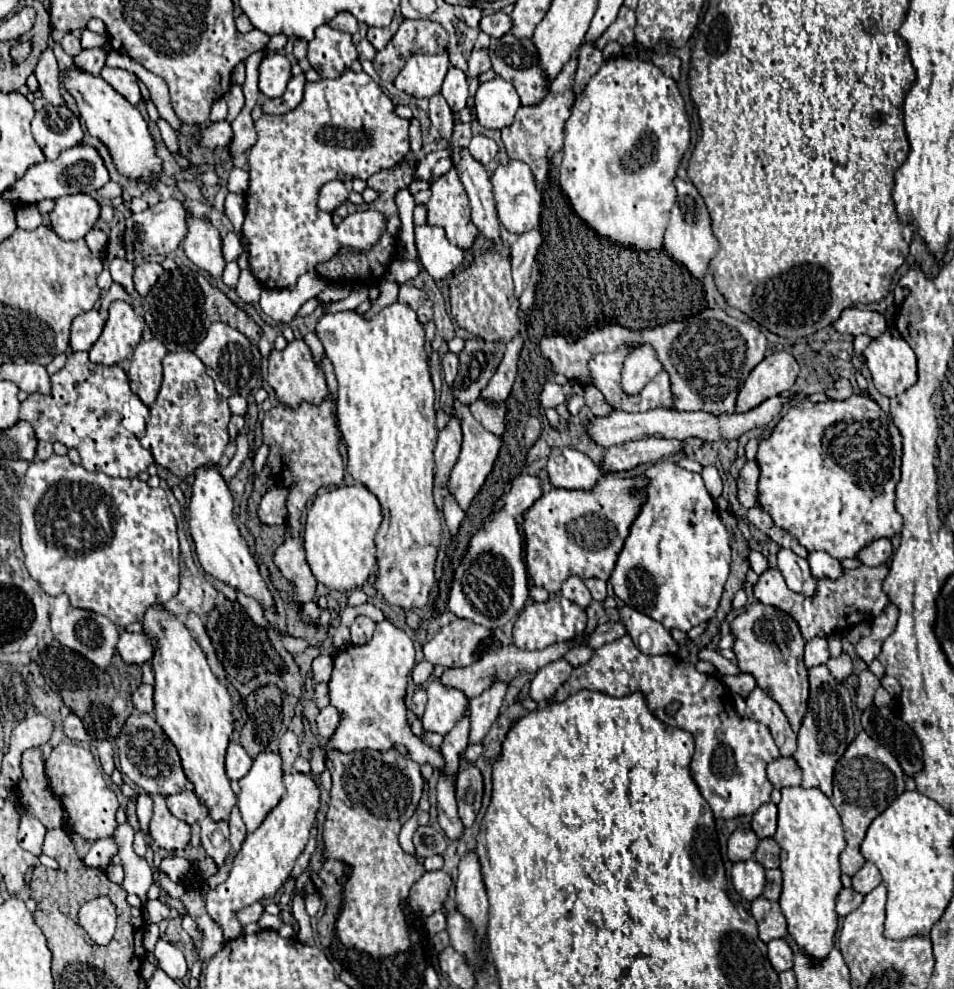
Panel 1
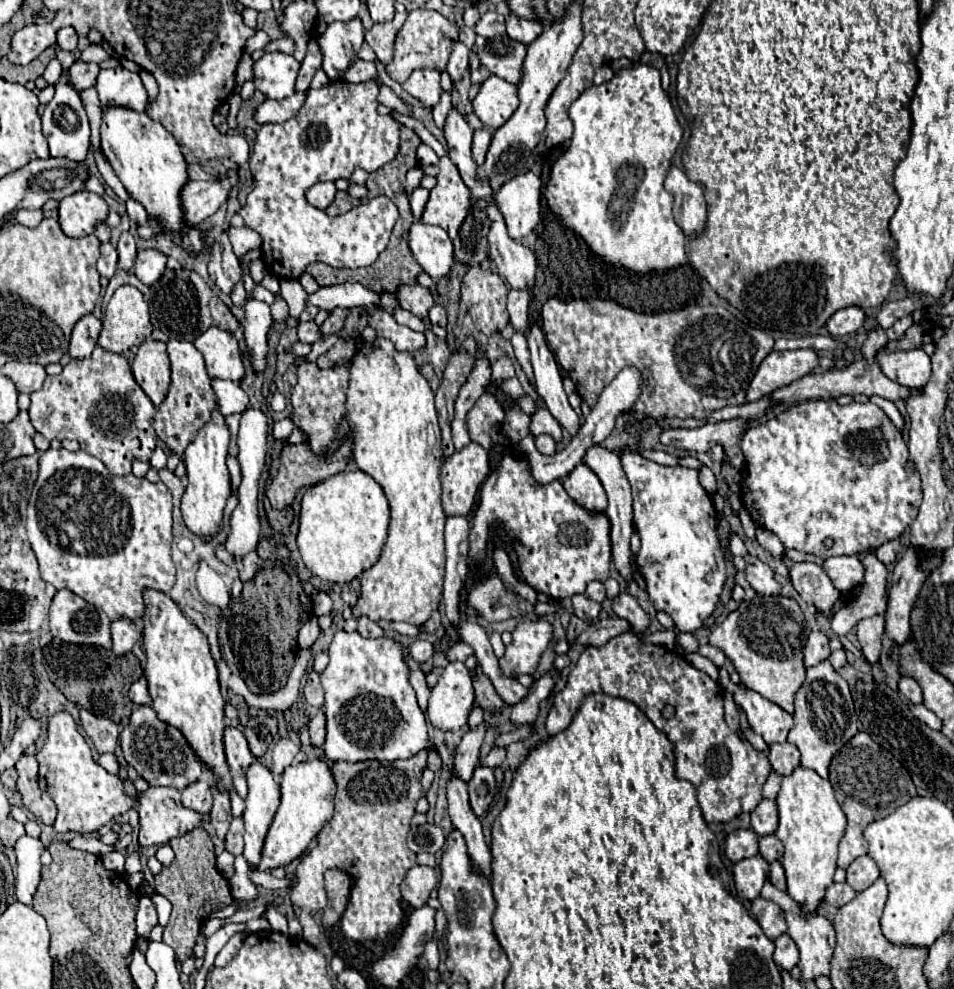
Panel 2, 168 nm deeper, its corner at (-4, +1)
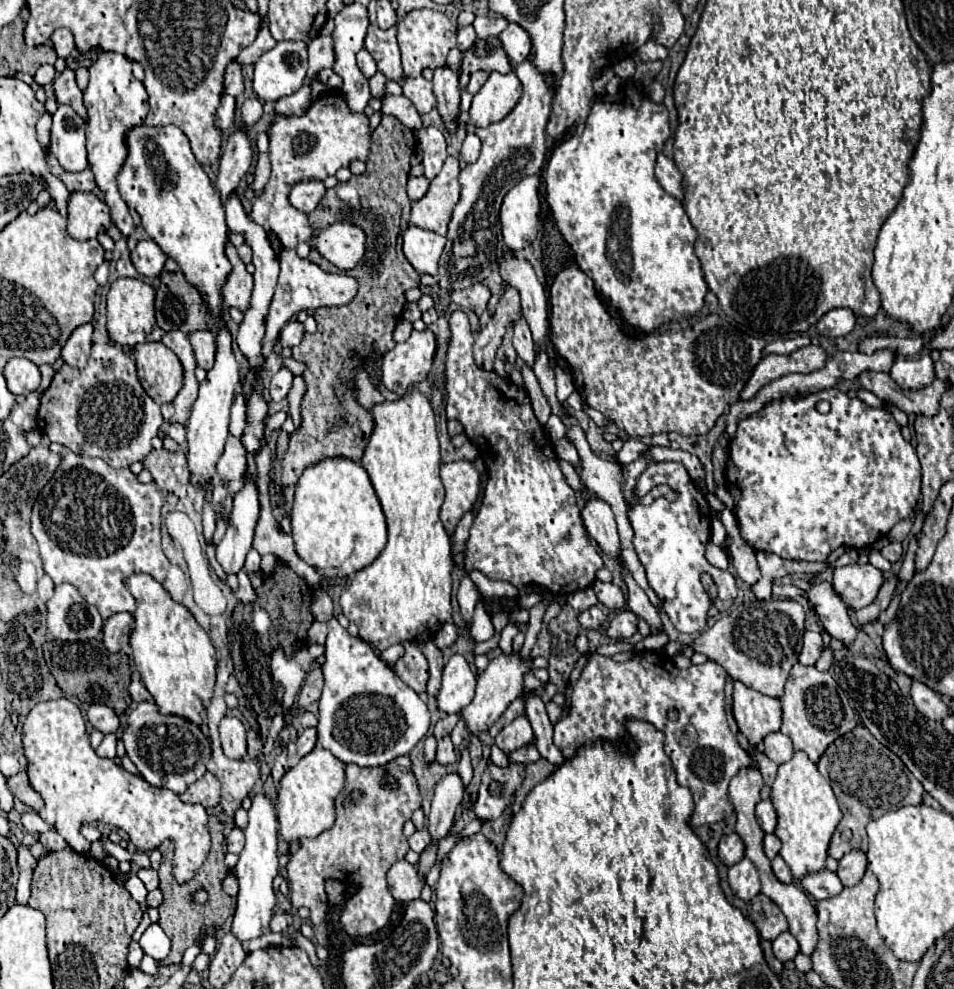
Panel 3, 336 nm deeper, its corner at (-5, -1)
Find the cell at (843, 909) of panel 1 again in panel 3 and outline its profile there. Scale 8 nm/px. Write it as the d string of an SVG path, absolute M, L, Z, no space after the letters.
M823 870L823 872L817 872L817 874L809 874L799 884L815 900L833 898L833 896L841 894L841 890L843 890L843 884L837 878L837 874L833 874L829 870Z

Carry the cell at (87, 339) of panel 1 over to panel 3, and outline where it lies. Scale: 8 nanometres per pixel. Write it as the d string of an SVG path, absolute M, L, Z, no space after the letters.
M85 324L79 326L67 340L67 344L61 350L61 358L65 360L65 364L73 366L73 368L85 368L89 354L91 354L91 332L93 326Z

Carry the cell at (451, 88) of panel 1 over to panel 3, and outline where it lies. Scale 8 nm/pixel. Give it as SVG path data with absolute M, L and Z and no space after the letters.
M473 26L459 28L459 32L457 32L457 48L461 52L465 52L465 50L469 50L469 46L473 46L473 42L475 42L475 30L473 30Z

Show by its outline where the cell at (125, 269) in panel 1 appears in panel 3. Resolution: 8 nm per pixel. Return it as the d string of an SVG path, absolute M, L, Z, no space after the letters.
M101 52L97 62L89 68L89 86L83 92L85 106L89 110L89 124L87 124L87 150L89 150L89 166L95 174L97 186L105 192L105 202L111 208L111 218L115 226L121 230L125 238L129 238L135 230L129 208L117 190L117 172L121 170L127 148L125 148L125 134L137 124L145 122L149 112L149 100L145 86L135 80L131 74L131 60L117 52Z

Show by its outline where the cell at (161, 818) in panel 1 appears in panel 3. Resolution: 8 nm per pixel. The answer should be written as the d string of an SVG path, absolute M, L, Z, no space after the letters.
M59 698L59 700L49 700L49 702L37 704L37 706L29 712L27 722L25 722L25 726L23 726L23 748L25 748L27 774L29 774L31 788L33 788L35 792L39 792L41 798L45 800L45 810L41 810L41 818L43 818L47 824L51 824L51 826L57 830L57 834L61 834L69 844L73 844L73 840L69 840L69 836L73 836L75 830L79 830L79 826L85 824L85 822L105 822L105 824L111 824L111 826L117 826L117 828L125 830L125 832L129 834L131 842L135 844L135 848L141 850L141 852L145 852L145 854L149 854L151 850L159 848L159 844L161 844L163 840L173 840L173 842L175 842L175 862L177 862L177 864L183 864L183 866L175 866L175 878L177 878L179 884L181 884L181 882L187 882L189 878L193 878L193 874L195 874L195 870L199 868L199 864L207 858L207 854L209 854L209 832L207 832L207 812L205 812L205 808L203 808L201 804L185 804L185 802L181 802L175 792L171 792L171 790L167 790L167 788L155 788L155 786L151 786L151 784L145 782L141 776L133 776L133 774L125 772L121 766L115 764L115 760L99 758L99 756L95 754L95 750L91 748L91 744L89 744L89 738L87 738L87 732L85 732L83 716L81 716L79 708L77 708L71 700Z

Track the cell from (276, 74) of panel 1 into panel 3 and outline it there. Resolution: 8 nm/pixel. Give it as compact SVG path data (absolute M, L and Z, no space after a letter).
M283 40L255 62L253 90L259 100L275 102L295 94L305 80L307 46L303 42Z

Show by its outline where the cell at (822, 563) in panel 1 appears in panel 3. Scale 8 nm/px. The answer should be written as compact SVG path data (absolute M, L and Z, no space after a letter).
M851 564L835 568L833 572L833 588L853 610L869 606L875 600L881 584L883 576L871 564Z

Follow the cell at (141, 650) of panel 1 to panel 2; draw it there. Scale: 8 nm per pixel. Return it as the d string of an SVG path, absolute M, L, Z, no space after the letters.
M118 618L110 626L112 634L112 652L116 656L122 656L132 650L132 646L142 638L142 630L128 618Z

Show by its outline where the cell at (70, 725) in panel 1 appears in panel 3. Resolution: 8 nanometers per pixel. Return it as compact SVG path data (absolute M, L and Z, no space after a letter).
M93 704L87 710L87 718L91 722L91 726L95 730L99 730L101 734L115 734L119 728L119 718L117 714L109 708L109 706L101 706L101 704Z

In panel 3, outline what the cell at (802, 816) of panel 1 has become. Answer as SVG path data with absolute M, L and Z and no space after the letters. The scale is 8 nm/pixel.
M795 752L793 758L779 766L777 778L773 782L771 802L777 810L779 824L775 828L775 836L781 840L781 858L793 872L793 882L801 882L805 874L815 874L825 870L827 848L841 820L841 810L835 800L835 794L829 782L819 774L817 766L807 758L805 752Z

